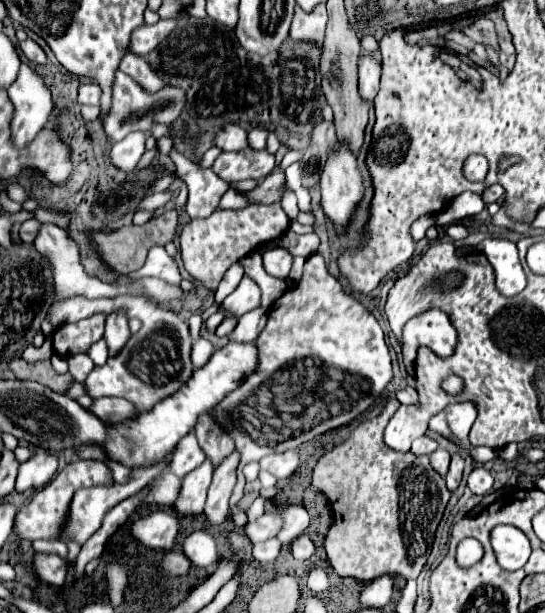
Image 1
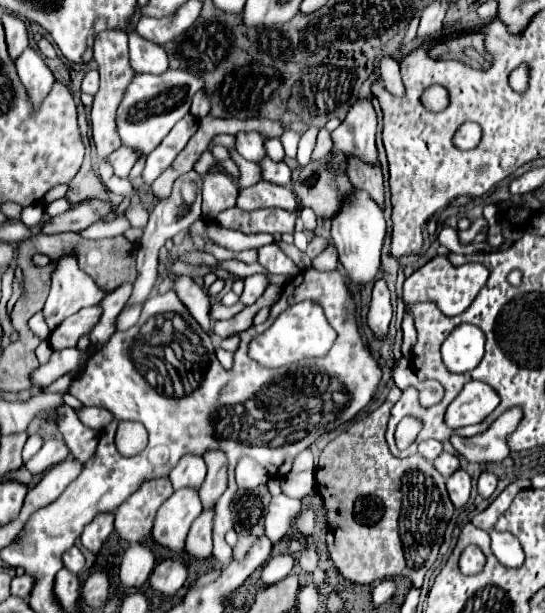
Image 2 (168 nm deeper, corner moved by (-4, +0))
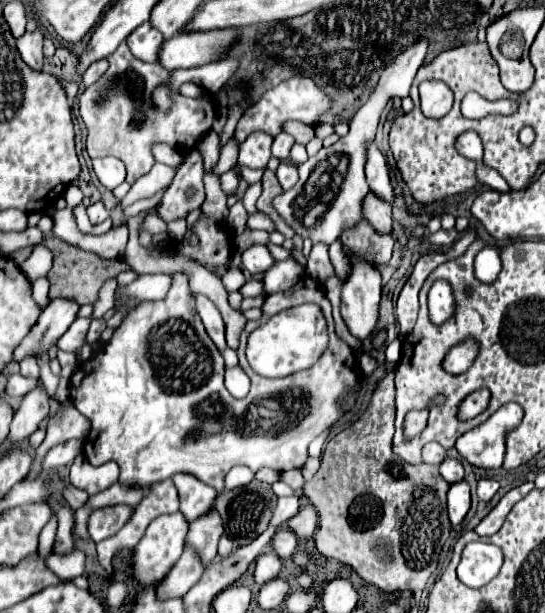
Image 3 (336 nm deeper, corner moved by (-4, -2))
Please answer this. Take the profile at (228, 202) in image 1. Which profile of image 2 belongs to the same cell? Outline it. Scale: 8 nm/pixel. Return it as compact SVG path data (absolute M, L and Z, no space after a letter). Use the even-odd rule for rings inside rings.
M258 182L250 188L240 190L238 208L242 210L258 210L258 208L282 208L288 212L298 212L298 202L290 186L278 186L272 182Z

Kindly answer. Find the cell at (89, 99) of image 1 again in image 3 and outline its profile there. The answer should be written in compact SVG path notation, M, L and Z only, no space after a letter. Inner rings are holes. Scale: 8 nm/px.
M98 60L98 62L90 64L90 68L82 74L82 82L84 82L84 86L88 88L90 84L96 84L96 82L102 78L102 74L106 72L106 68L108 68L108 60Z

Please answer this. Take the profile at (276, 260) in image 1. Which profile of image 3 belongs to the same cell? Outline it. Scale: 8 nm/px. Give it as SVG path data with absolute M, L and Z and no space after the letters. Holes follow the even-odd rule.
M254 244L252 248L248 248L242 254L242 266L250 272L250 274L264 274L266 270L270 270L274 264L274 258L270 254L270 250L262 244Z

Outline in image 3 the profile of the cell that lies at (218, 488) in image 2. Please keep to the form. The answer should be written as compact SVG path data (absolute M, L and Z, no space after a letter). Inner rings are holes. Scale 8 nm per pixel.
M212 508L206 516L200 516L198 520L190 524L186 544L192 544L200 552L204 566L214 560L216 546L218 546L222 532L224 532L224 526L222 526L222 518L216 512L216 508Z

